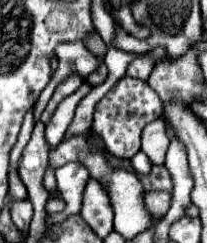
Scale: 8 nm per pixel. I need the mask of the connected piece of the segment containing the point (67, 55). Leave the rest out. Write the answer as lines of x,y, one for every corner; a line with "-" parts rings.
65,41
65,43
57,43
55,47
55,53
59,57
59,67
57,67
57,73
53,75
53,79
49,81
49,85
45,87
45,91
41,93
37,105
34,109
34,121
40,120
45,105
48,104
53,95
53,89
59,85
59,81
69,73
69,71
77,71
83,79
91,73
91,69
97,69
97,65
101,61
97,61
81,41

